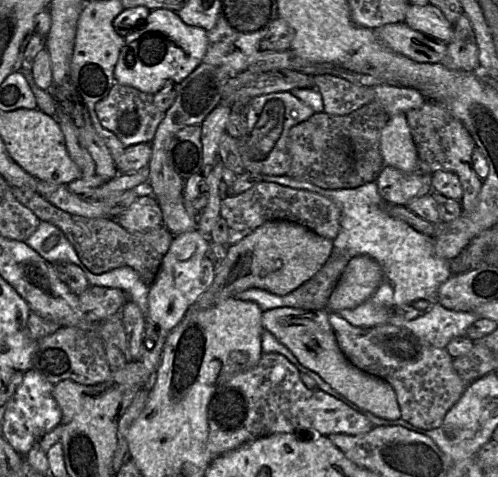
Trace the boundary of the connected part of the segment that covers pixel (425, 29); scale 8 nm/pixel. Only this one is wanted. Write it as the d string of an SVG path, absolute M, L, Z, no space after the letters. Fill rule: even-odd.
M410 4L403 21L411 29L445 43L451 42L454 27L442 11L433 5L418 6Z

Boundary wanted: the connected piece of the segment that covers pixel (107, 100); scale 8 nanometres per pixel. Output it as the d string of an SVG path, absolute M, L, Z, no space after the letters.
M115 82L109 94L96 103L95 111L101 125L116 135L125 147L151 143L165 116L165 112L155 106L153 97L154 95Z

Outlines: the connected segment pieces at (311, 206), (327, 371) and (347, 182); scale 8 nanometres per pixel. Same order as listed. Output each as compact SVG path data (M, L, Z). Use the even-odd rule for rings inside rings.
M261 181L242 193L227 195L221 200L220 208L221 217L224 218L227 223L228 243L230 245L238 243L264 223L275 220L284 220L300 224L319 236L331 240L336 238L340 230L341 209L332 200L316 192L283 186L275 182Z
M277 307L263 312L262 326L285 345L304 367L316 372L331 388L358 407L358 410L386 420L401 419L400 407L392 386L353 366L341 351L329 323L328 309L309 311Z
M376 101L343 116L315 113L289 132L291 167L286 175L331 190L354 189L375 181L387 166L381 155L380 135L389 118Z

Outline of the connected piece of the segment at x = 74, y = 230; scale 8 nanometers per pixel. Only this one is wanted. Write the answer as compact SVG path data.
M11 187L11 190L15 198L32 211L39 221L58 227L73 245L83 265L95 274L129 266L150 287L174 238L164 225L146 232L130 232L113 218L86 218L70 214L27 187Z

